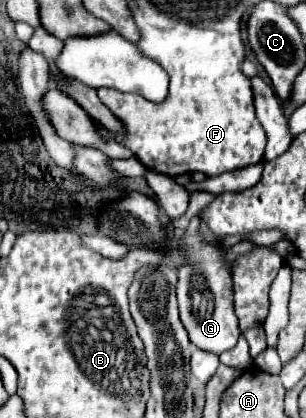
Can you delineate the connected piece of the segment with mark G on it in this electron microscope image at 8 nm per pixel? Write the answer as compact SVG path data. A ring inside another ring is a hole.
M193 217L185 233L185 243L189 247L189 265L183 265L179 269L179 283L177 283L179 313L181 313L181 323L185 325L189 341L193 345L201 351L221 355L223 351L233 349L239 337L237 317L233 313L233 283L229 271L223 265L221 251L207 243L201 243L197 229L199 229L199 217Z

